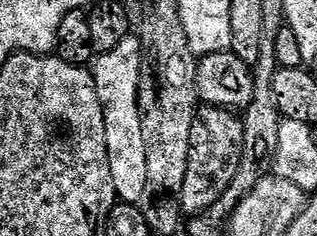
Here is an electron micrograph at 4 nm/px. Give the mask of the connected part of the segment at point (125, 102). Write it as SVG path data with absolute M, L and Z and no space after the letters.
M136 35L125 37L119 47L100 54L92 62L91 72L103 107L111 183L115 183L118 202L140 206L143 190L147 188L147 150L143 147L143 123L139 119L141 40Z

